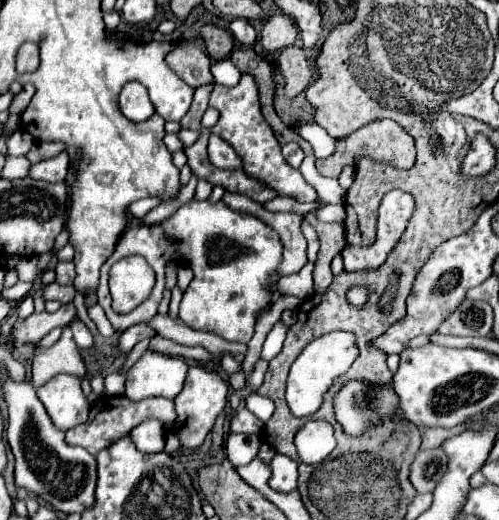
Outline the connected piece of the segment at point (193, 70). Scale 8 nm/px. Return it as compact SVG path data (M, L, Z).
M200 37L178 41L178 45L166 55L166 63L190 87L200 87L202 83L214 81L210 73L210 57Z

